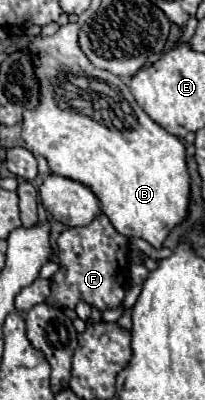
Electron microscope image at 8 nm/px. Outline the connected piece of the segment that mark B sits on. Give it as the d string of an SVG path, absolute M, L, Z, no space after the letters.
M67 23L65 27L59 27L55 35L37 35L23 47L25 53L33 55L41 99L35 109L23 111L21 137L31 153L47 159L51 173L89 187L101 201L101 211L121 235L141 237L155 249L161 249L171 229L187 217L189 175L185 165L185 147L139 107L129 85L121 77L105 69L97 69L85 57L77 43L79 29L81 23Z

